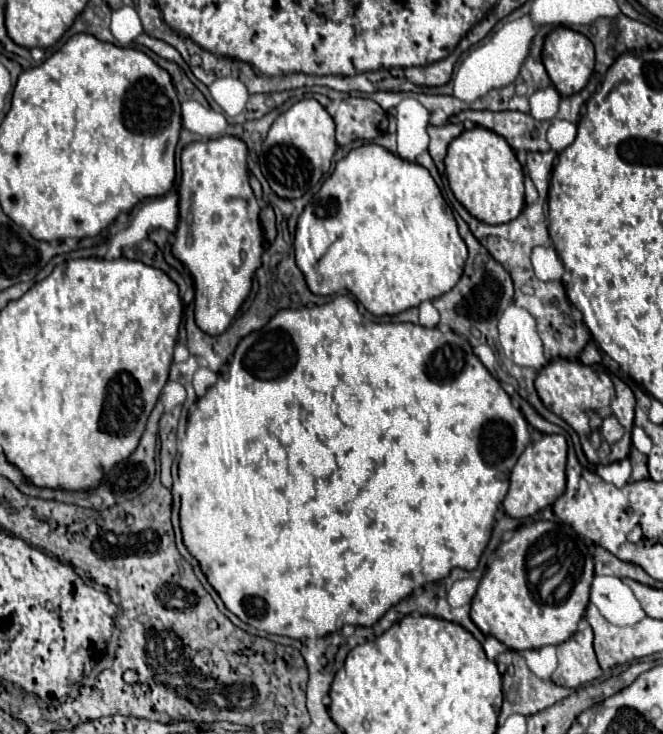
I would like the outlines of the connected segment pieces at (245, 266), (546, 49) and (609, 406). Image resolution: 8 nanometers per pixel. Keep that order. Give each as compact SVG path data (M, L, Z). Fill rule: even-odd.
M218 137L188 143L182 151L180 181L180 223L172 253L180 259L194 279L196 325L208 335L228 329L240 305L252 289L254 271L262 257L260 205L248 183L246 143L238 137ZM246 197L252 197L250 201ZM254 207L254 213L252 213Z
M556 27L544 37L544 47L542 47L542 63L546 65L546 73L550 73L552 85L558 89L562 97L578 93L590 79L592 69L594 69L594 47L592 41L568 27Z
M556 359L550 361L536 379L536 391L538 397L542 399L542 403L558 417L562 417L580 437L584 455L588 457L590 463L594 465L608 465L620 459L626 459L630 449L632 449L632 427L634 427L634 393L630 391L630 387L616 391L608 371L604 369L604 365L582 365L580 361L568 361L568 359Z

